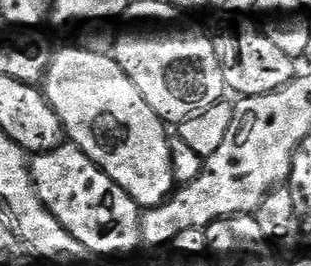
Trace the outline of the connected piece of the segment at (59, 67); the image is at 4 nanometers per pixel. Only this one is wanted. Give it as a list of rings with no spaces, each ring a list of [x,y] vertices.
[[[87,48],[60,49],[53,54],[53,62],[43,82],[43,92],[49,105],[59,115],[61,126],[65,128],[66,138],[77,148],[82,149],[103,172],[110,177],[136,205],[145,209],[154,209],[169,200],[175,189],[173,179],[173,160],[171,159],[170,134],[165,134],[166,122],[139,95],[139,87],[127,79],[127,71],[119,67],[112,56],[93,53]]]

